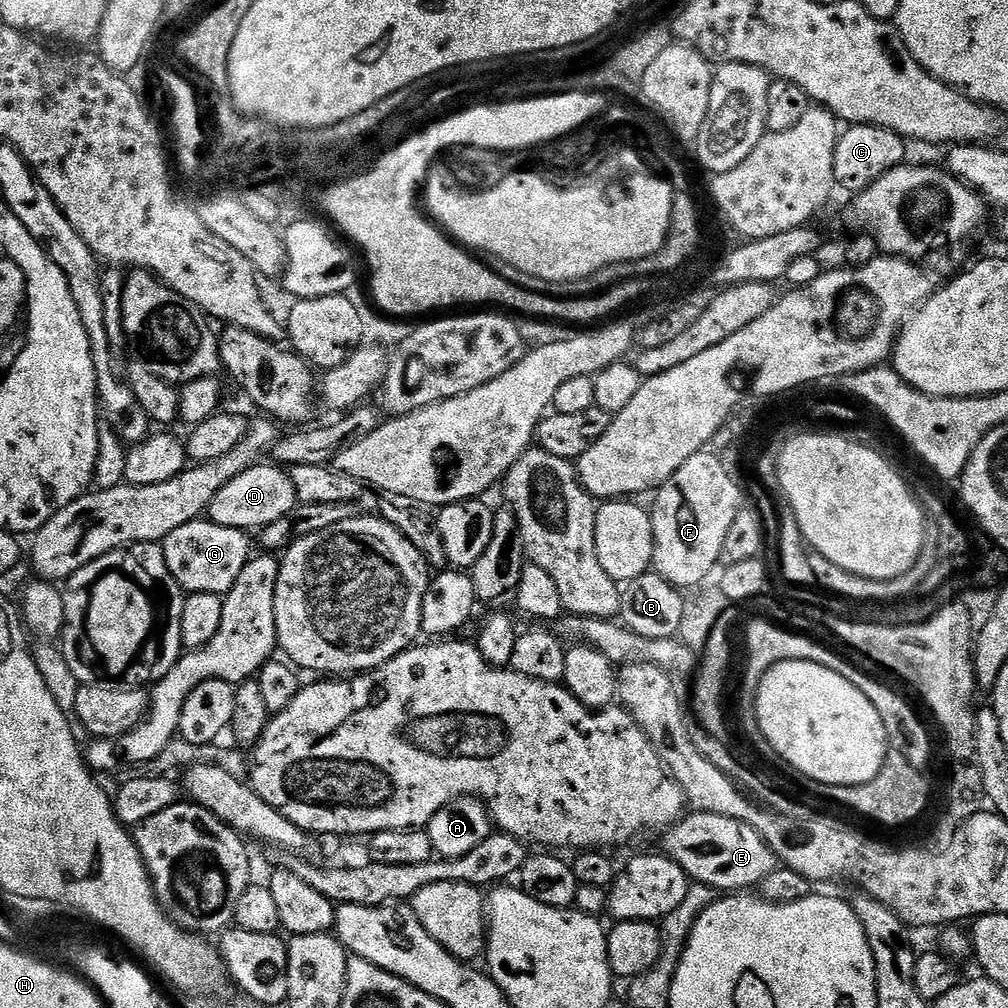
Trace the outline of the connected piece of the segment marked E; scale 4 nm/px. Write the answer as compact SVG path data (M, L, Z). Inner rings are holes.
M692 810L677 820L669 832L672 832L668 836L671 855L682 866L689 881L704 883L722 894L740 894L755 889L762 878L778 866L776 855L762 834L738 818Z

